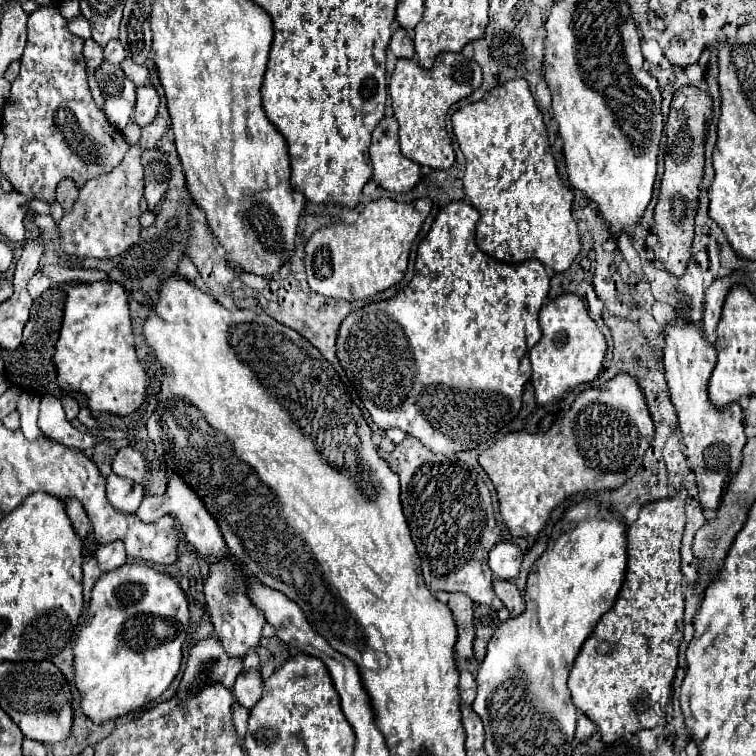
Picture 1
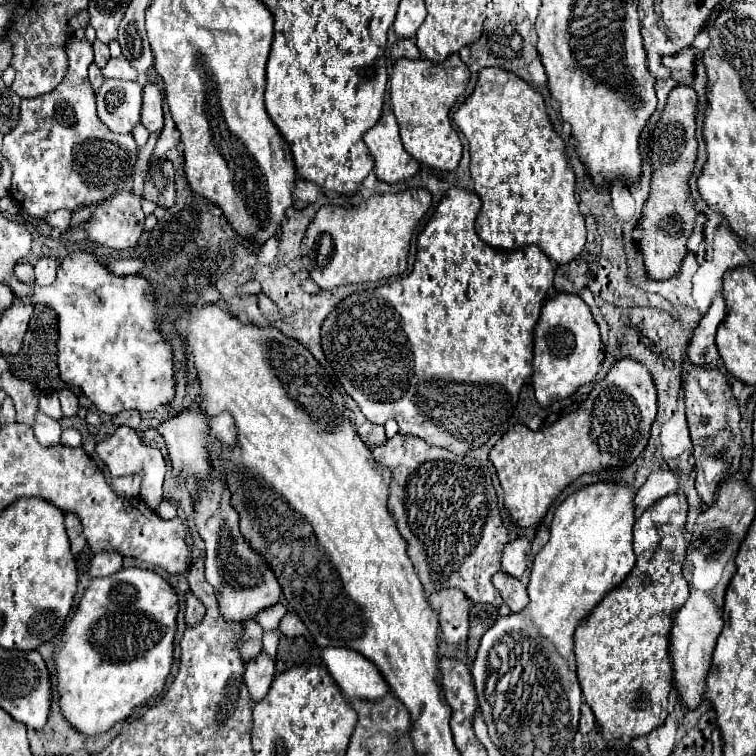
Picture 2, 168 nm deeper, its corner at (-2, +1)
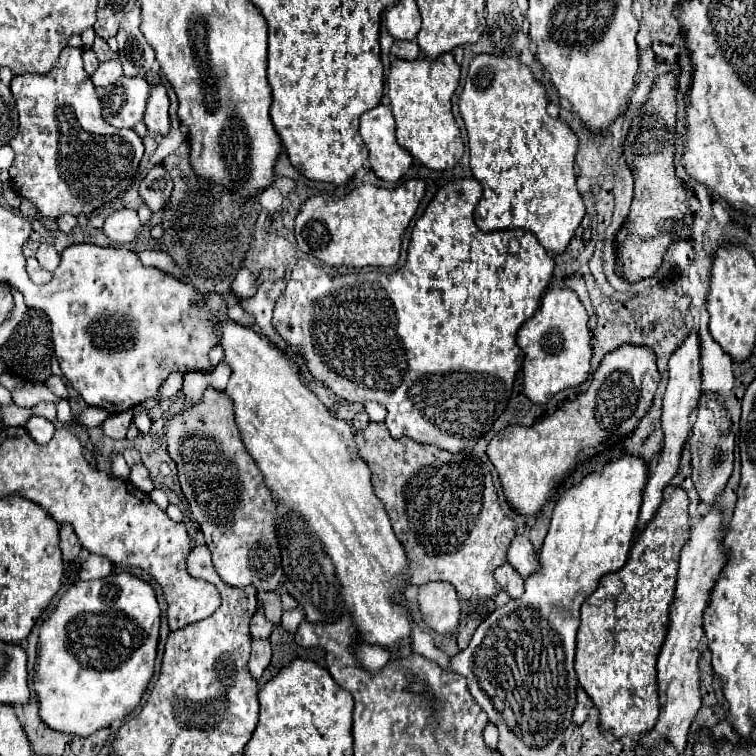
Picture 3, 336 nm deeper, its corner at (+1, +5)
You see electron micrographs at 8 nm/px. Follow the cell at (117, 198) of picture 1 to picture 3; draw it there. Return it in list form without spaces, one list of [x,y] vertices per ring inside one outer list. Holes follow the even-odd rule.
[[[126,207],[126,209],[120,209],[120,211],[112,213],[106,219],[102,229],[108,235],[108,239],[112,239],[114,243],[130,243],[142,231],[142,223],[140,223],[136,211]]]

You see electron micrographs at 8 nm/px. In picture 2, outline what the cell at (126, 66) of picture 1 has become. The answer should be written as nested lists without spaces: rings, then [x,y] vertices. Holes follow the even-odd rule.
[[[117,57],[117,59],[111,59],[111,61],[105,65],[105,69],[103,69],[103,77],[137,81],[137,71],[129,65],[129,61],[125,61],[125,57]]]

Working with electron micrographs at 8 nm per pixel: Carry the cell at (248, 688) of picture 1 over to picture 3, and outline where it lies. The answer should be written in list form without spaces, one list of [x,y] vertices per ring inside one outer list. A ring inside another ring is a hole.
[[[252,639],[252,655],[250,655],[250,663],[248,669],[252,673],[254,679],[260,679],[264,669],[268,667],[272,657],[272,645],[270,639]]]

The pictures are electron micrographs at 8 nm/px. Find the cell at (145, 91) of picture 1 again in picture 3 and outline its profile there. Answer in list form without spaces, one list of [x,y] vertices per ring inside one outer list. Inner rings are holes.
[[[156,85],[150,91],[148,97],[148,107],[146,107],[146,115],[144,115],[144,123],[148,127],[148,131],[156,133],[156,135],[166,135],[170,131],[170,117],[168,117],[168,93],[164,85]]]

